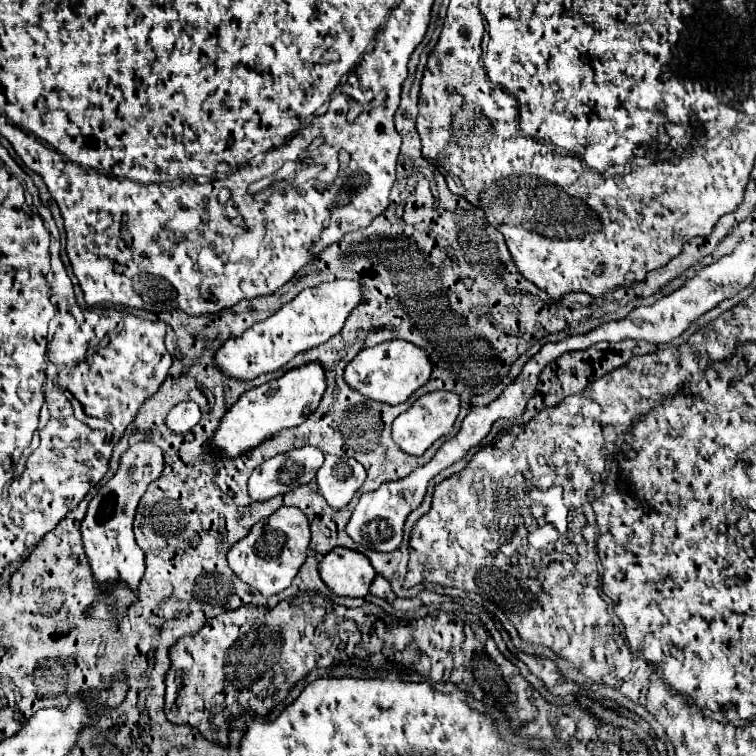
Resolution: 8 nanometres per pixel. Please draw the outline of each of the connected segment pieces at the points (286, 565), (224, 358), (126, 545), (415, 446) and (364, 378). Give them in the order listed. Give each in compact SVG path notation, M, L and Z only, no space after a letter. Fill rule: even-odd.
M280 506L272 516L258 522L250 534L228 552L228 564L242 582L254 586L262 596L268 598L292 584L294 576L306 560L308 544L310 524L306 514L294 506Z
M334 280L324 282L316 288L306 288L292 302L284 304L276 314L248 328L242 338L228 340L218 350L218 366L222 368L222 372L238 380L254 380L260 374L276 372L296 354L302 354L336 336L360 298L360 280Z
M138 442L122 454L118 472L114 474L112 480L108 480L98 490L98 494L92 498L88 506L88 512L82 520L82 538L84 538L84 550L90 560L92 572L100 584L104 584L106 580L120 580L120 584L114 586L108 596L102 596L88 610L90 618L98 618L98 620L122 618L126 616L126 608L130 606L130 602L134 602L134 592L140 584L142 572L146 570L142 550L138 548L132 534L134 512L148 484L160 478L162 470L164 470L162 448L158 448L152 442Z
M430 392L418 398L404 414L400 414L392 424L392 438L394 442L412 456L422 456L438 438L448 436L460 412L460 396L454 392Z
M388 340L372 348L364 348L344 372L346 382L366 398L374 398L386 404L400 404L408 400L420 386L430 380L432 364L424 348L414 346L406 340Z

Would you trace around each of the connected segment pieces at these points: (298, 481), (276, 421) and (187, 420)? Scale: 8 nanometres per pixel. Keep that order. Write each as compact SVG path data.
M312 446L278 454L260 464L252 472L248 480L250 496L254 500L268 500L272 496L286 494L294 486L312 482L322 464L324 464L324 454Z
M310 362L288 370L278 380L270 380L258 388L244 392L242 398L224 414L220 428L212 438L212 448L216 450L218 456L226 458L246 454L250 448L256 448L258 444L278 434L280 430L300 426L318 408L324 390L326 390L326 370L318 362Z
M180 402L174 406L166 418L166 424L174 432L188 432L200 420L200 410L196 402Z

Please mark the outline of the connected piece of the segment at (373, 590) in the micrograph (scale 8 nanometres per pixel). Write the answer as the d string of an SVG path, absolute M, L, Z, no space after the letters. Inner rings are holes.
M376 576L374 584L370 586L370 594L378 596L378 598L384 598L384 600L390 602L390 604L392 604L392 600L396 598L394 592L392 592L392 588L390 588L390 582L388 582L386 578L382 578L382 576Z

